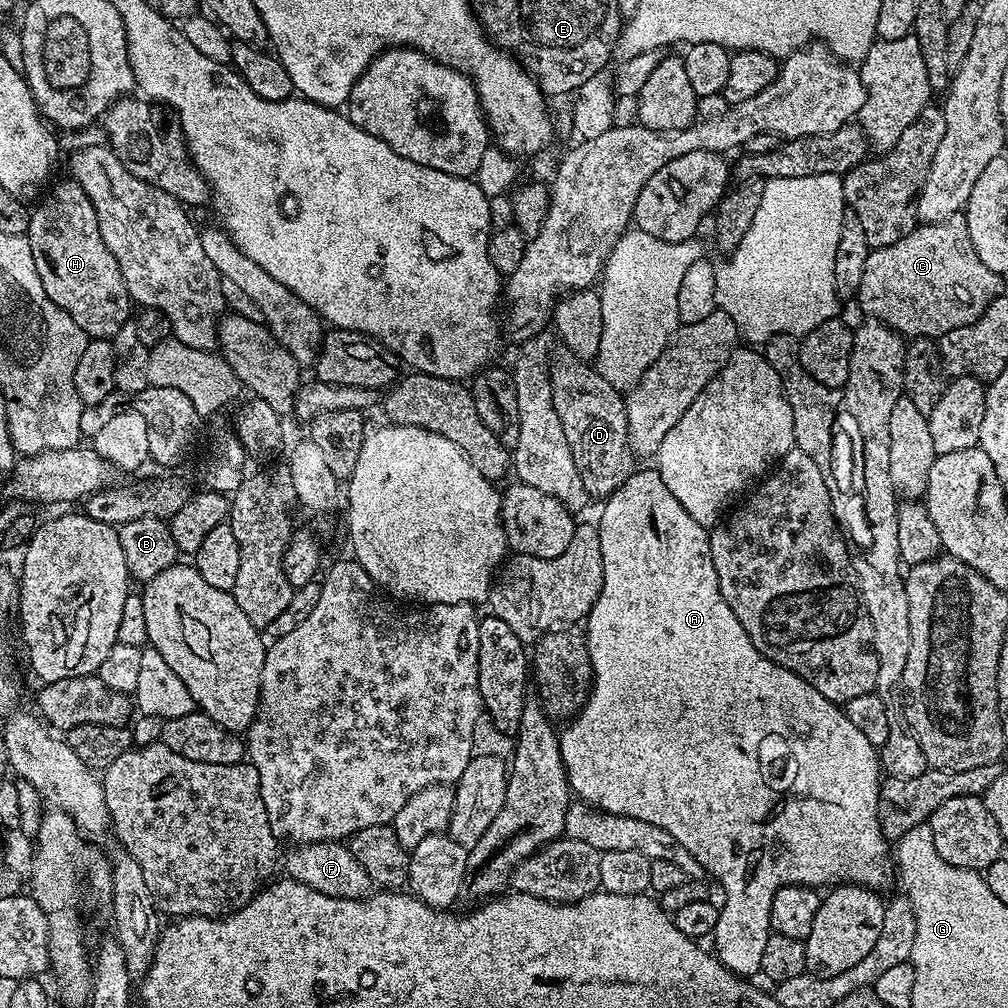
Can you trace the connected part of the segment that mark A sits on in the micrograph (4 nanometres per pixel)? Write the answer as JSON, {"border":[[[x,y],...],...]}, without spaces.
{"border":[[[633,471],[626,482],[622,482],[622,486],[618,486],[618,490],[603,501],[604,509],[600,512],[598,527],[604,581],[598,602],[594,602],[586,617],[586,639],[594,677],[592,693],[588,695],[584,707],[571,722],[565,723],[568,725],[560,732],[562,762],[566,766],[569,789],[575,795],[577,792],[580,795],[577,797],[583,803],[591,804],[602,812],[642,818],[642,822],[662,826],[662,830],[674,834],[674,838],[678,838],[678,842],[682,842],[682,846],[686,846],[686,850],[690,850],[690,854],[702,862],[709,877],[713,876],[724,887],[724,904],[719,905],[718,926],[710,937],[711,943],[716,943],[714,955],[734,975],[752,978],[760,972],[762,950],[772,932],[770,906],[774,902],[774,894],[778,894],[782,886],[863,884],[873,890],[884,890],[887,886],[888,875],[894,872],[894,864],[890,859],[890,841],[884,835],[878,818],[882,783],[880,757],[870,738],[866,738],[866,734],[862,734],[862,730],[858,730],[858,726],[846,718],[841,705],[822,698],[822,694],[818,694],[810,682],[770,662],[770,658],[762,655],[758,646],[750,642],[750,634],[742,630],[742,622],[738,622],[734,610],[730,610],[730,606],[726,606],[726,598],[722,598],[718,570],[714,570],[714,562],[710,558],[709,529],[694,522],[694,518],[682,510],[682,502],[678,502],[678,498],[666,490],[666,482],[662,482],[659,471],[651,471]]]}

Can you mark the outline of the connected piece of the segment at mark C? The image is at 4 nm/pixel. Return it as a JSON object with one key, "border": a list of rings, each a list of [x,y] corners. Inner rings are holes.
{"border":[[[951,216],[946,222],[921,223],[906,238],[898,238],[898,242],[885,248],[871,249],[866,270],[862,270],[858,303],[865,317],[887,324],[905,338],[939,338],[984,315],[986,306],[998,295],[997,289],[992,289],[992,281],[993,274],[976,256],[965,217]]]}

